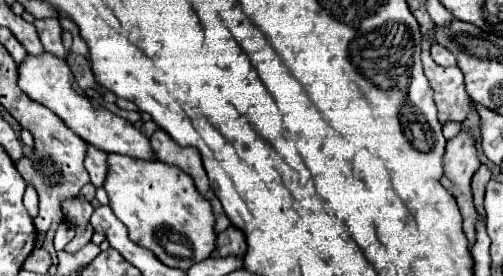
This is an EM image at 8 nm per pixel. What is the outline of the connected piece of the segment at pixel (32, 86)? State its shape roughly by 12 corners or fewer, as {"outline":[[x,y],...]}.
{"outline":[[65,59],[19,63],[19,83],[107,153],[155,157],[129,121],[89,99]]}

